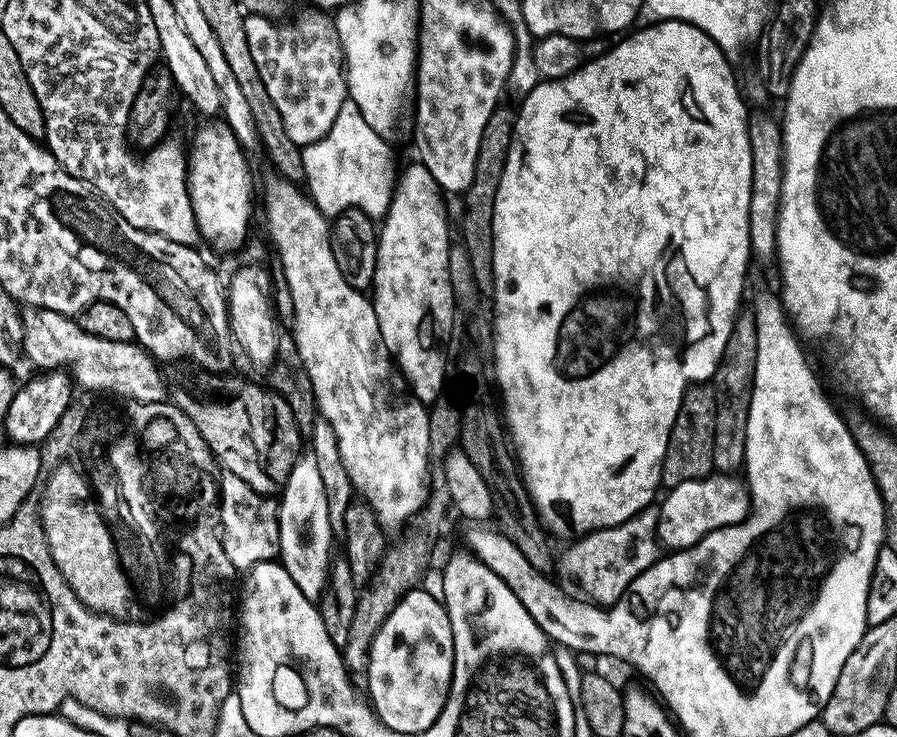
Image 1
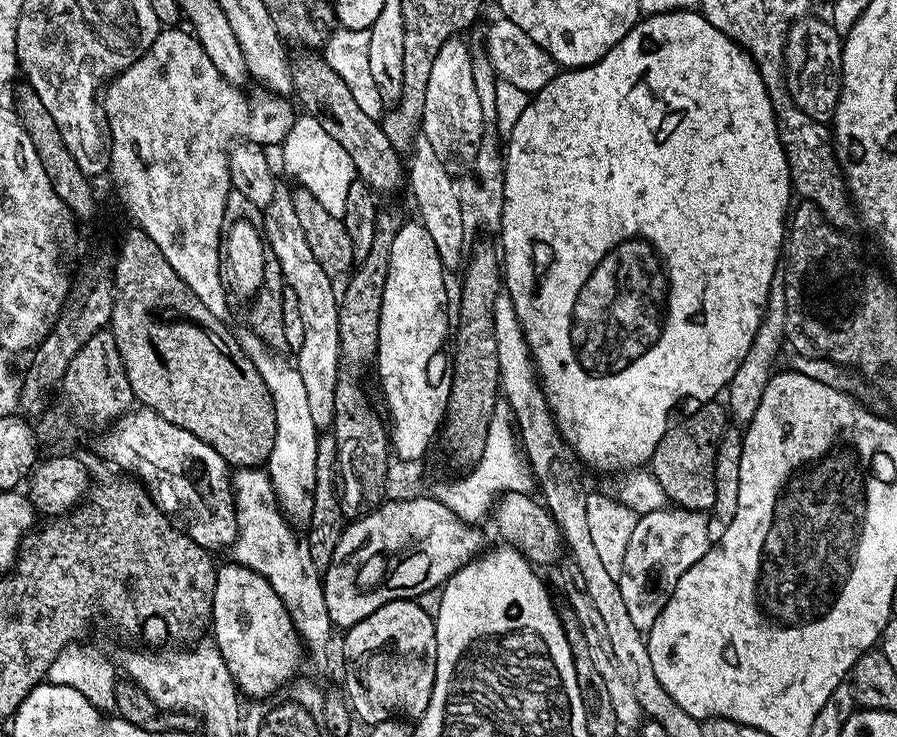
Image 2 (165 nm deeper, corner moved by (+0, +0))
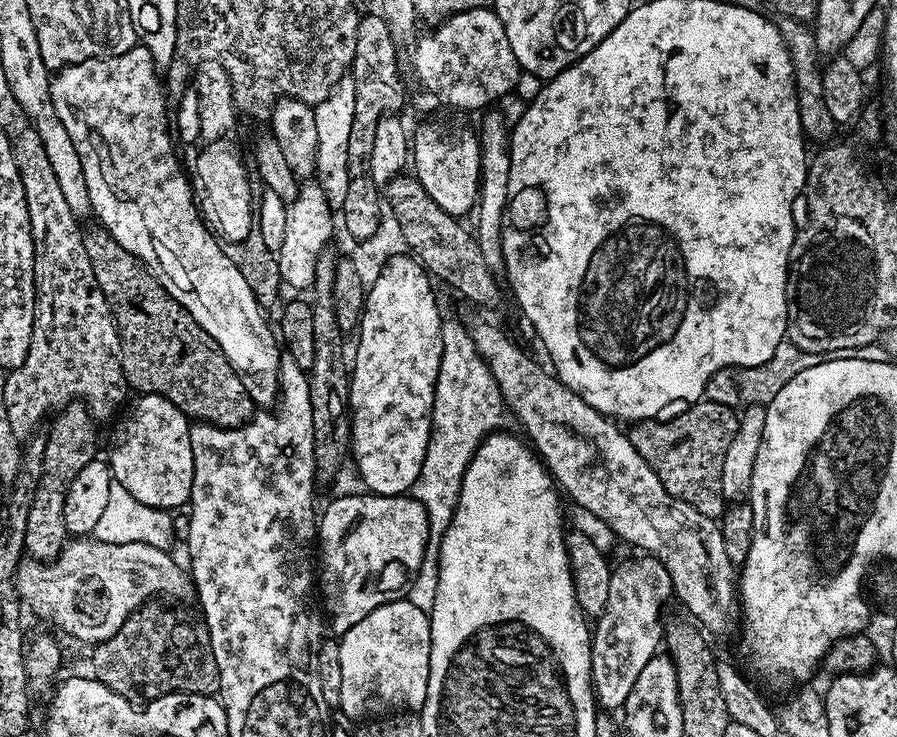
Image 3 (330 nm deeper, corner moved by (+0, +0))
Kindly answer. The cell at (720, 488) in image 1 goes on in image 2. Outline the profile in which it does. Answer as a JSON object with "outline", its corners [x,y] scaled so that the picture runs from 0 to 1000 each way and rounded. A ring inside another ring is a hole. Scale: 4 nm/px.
{"outline":[[[741,687],[719,695],[712,701],[702,727],[701,741],[693,763],[690,784],[695,815],[699,832],[713,858],[720,860],[729,849],[734,833],[747,817],[756,784],[789,750],[794,742],[795,729],[789,729],[790,701],[784,695],[773,693],[757,687]]]}

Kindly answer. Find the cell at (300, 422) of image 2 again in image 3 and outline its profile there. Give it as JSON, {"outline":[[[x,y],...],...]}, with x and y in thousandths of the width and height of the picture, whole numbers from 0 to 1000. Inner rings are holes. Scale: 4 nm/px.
{"outline":[[[153,62],[140,68],[140,73],[106,76],[104,81],[87,84],[78,88],[77,92],[66,94],[57,104],[56,113],[58,115],[60,149],[65,155],[69,171],[74,171],[74,182],[78,182],[78,193],[82,193],[82,204],[87,204],[87,214],[91,220],[91,231],[96,242],[96,258],[100,263],[103,288],[105,293],[108,293],[116,303],[113,304],[115,313],[122,315],[137,336],[145,345],[149,345],[157,358],[164,361],[171,370],[176,372],[181,389],[214,427],[216,437],[221,437],[221,442],[225,442],[225,448],[230,448],[230,453],[234,453],[234,459],[239,459],[239,464],[243,464],[247,480],[252,480],[256,497],[265,507],[272,531],[279,535],[282,550],[307,550],[312,535],[312,484],[314,482],[314,472],[310,465],[309,452],[305,449],[304,441],[302,445],[294,436],[295,419],[285,407],[285,400],[279,393],[274,377],[270,377],[270,366],[265,366],[265,361],[261,361],[259,349],[252,341],[251,332],[242,324],[236,311],[229,304],[226,293],[223,292],[219,269],[214,263],[214,251],[206,229],[203,227],[203,217],[198,210],[198,201],[194,194],[193,180],[190,178],[190,147],[187,152],[186,144],[183,142],[183,136],[185,136],[184,115],[181,113],[179,99],[176,96],[176,88],[172,84],[167,68],[159,62]]]}

